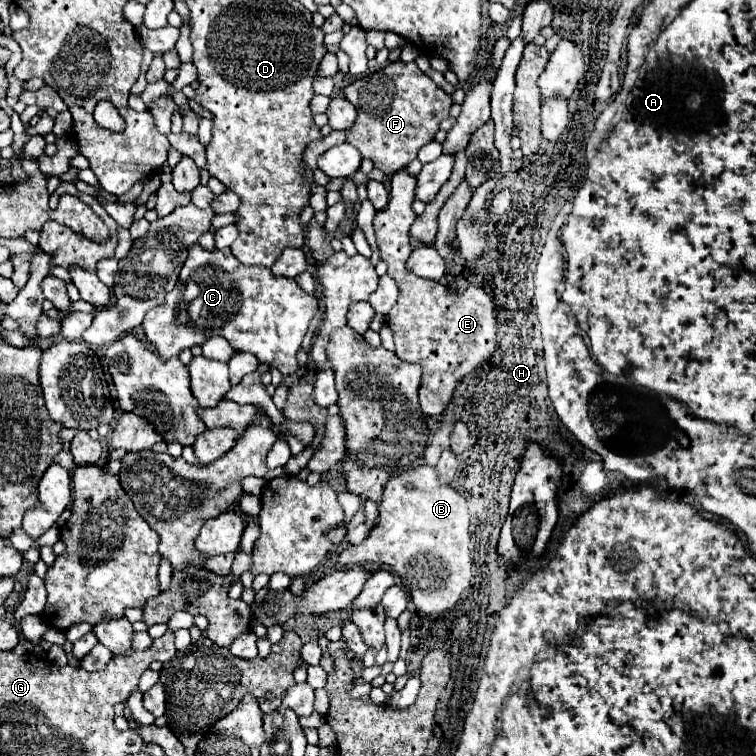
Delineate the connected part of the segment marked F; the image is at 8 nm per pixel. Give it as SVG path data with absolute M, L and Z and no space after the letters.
M391 62L383 70L355 80L345 88L345 98L351 100L351 104L357 108L357 122L347 130L347 142L355 146L363 158L371 158L375 168L379 168L385 176L393 176L405 168L417 158L421 146L435 140L439 122L449 116L449 108L453 104L451 96L447 96L427 74L423 74L415 62Z

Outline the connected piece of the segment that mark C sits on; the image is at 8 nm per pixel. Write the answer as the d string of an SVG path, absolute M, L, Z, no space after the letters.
M193 244L175 290L165 296L161 306L145 314L141 328L161 360L179 356L185 348L201 346L207 338L225 336L235 352L251 352L259 362L289 376L299 370L295 354L317 308L317 298L301 290L293 278L273 276L265 266L245 266L231 250L205 250Z

